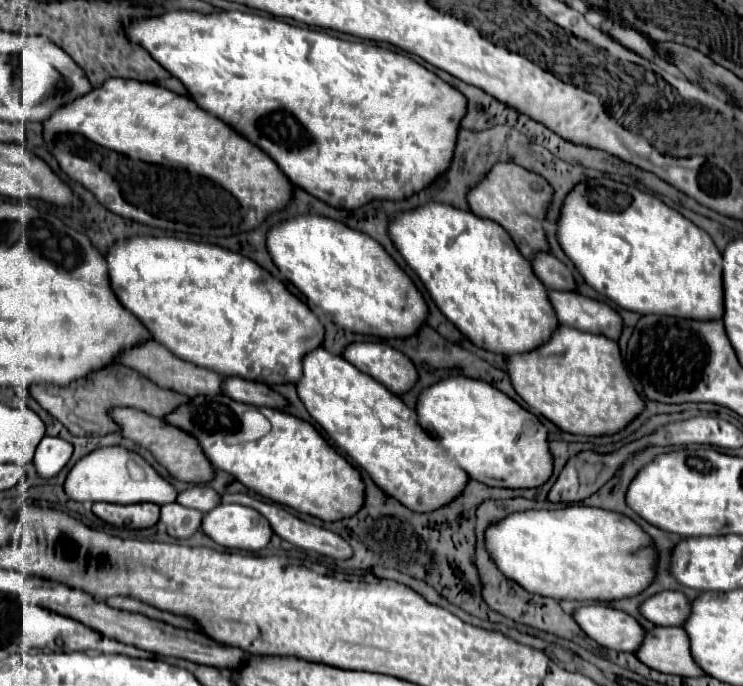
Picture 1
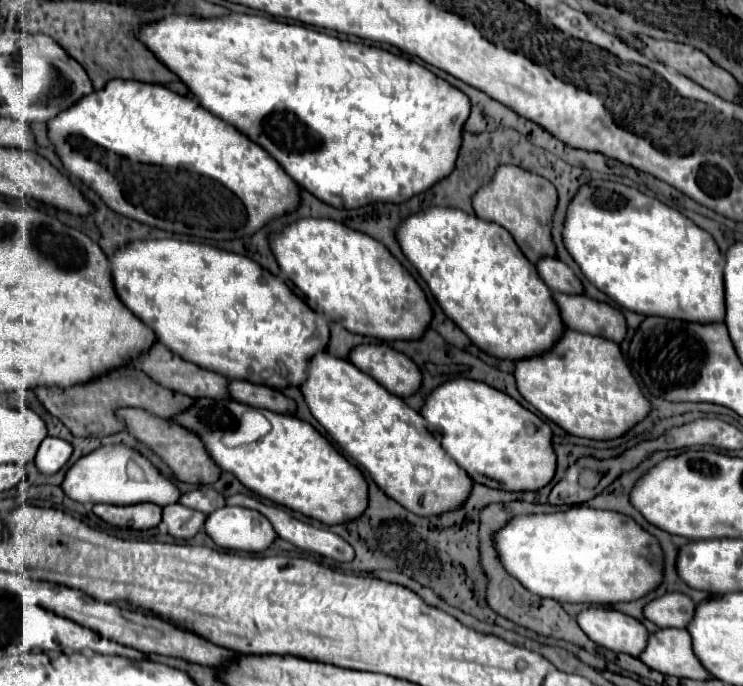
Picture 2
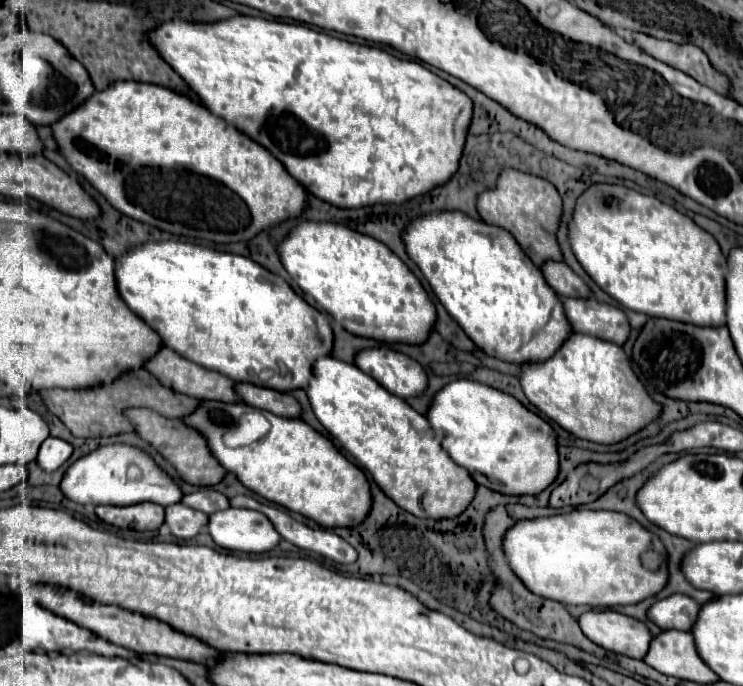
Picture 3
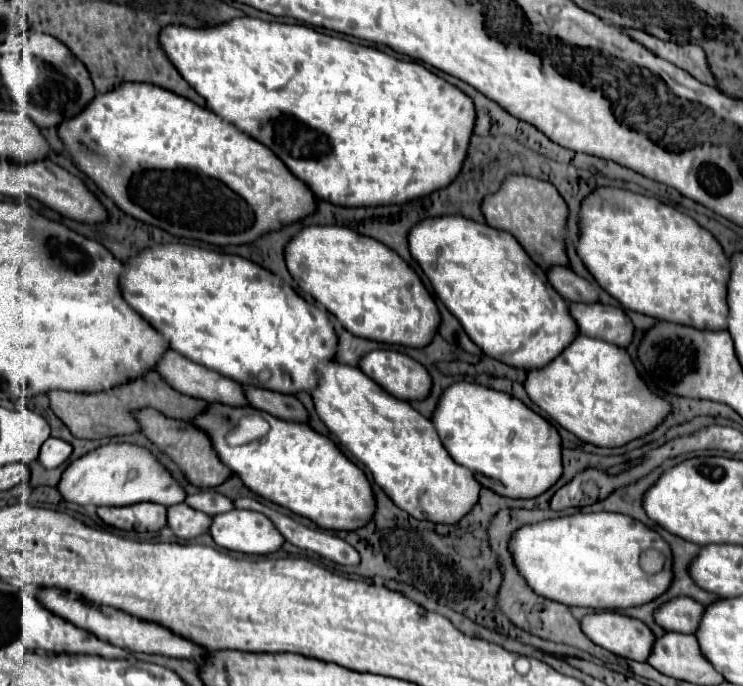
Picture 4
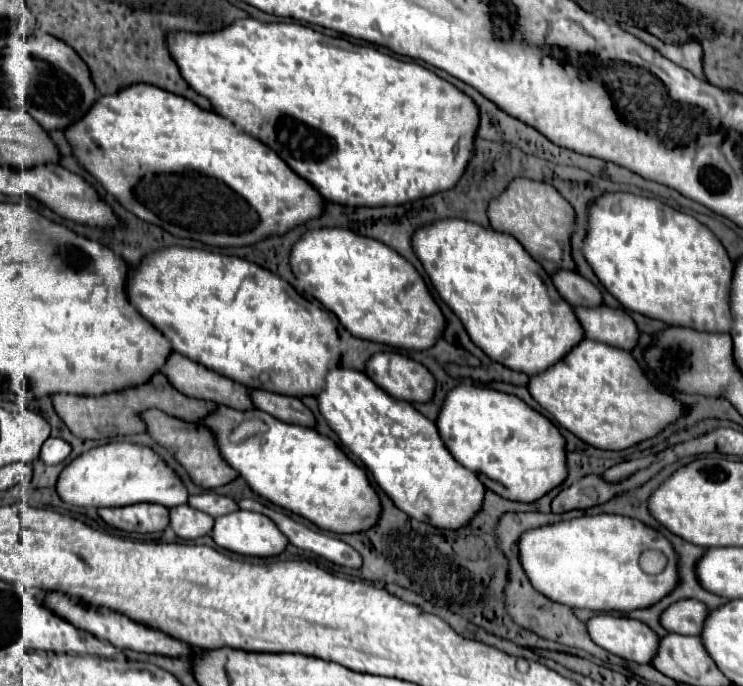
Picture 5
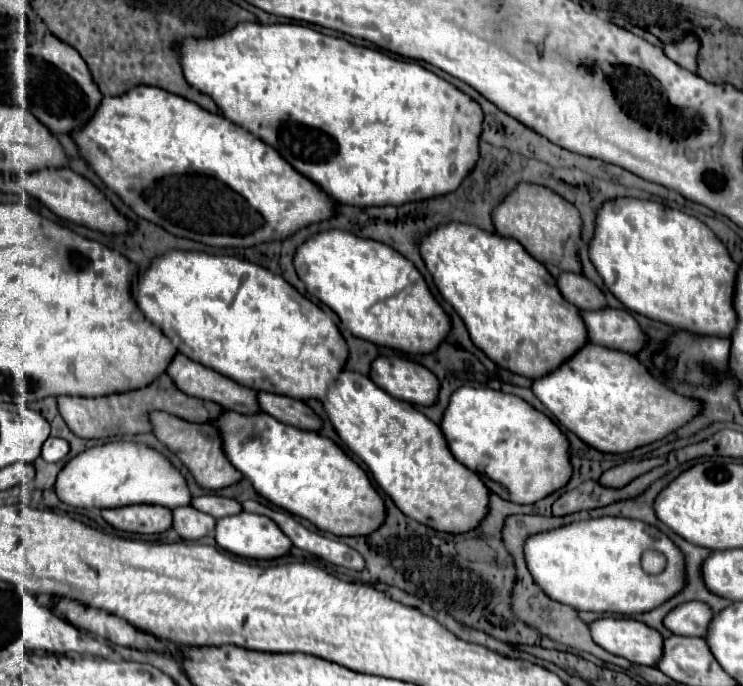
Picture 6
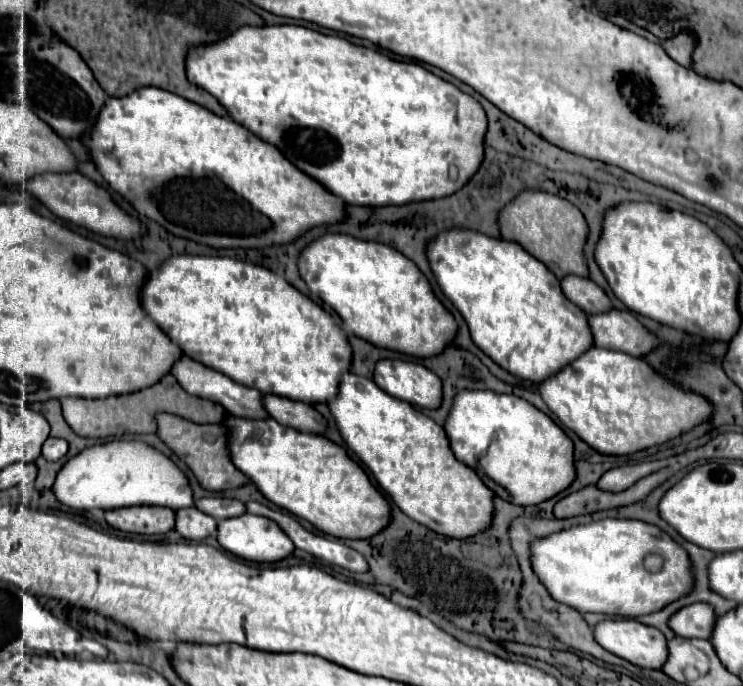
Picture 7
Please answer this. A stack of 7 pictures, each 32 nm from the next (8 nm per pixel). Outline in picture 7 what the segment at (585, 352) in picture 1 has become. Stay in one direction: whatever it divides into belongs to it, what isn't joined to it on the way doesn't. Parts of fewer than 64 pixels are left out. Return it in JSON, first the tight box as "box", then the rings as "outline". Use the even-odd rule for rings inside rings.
{"box":[536,346,714,456],"outline":[[[592,346],[576,362],[536,388],[566,428],[576,432],[600,454],[612,456],[626,456],[650,446],[660,446],[690,432],[714,414],[714,406],[706,396],[672,384],[672,380],[656,374],[640,358],[598,346]]]}

